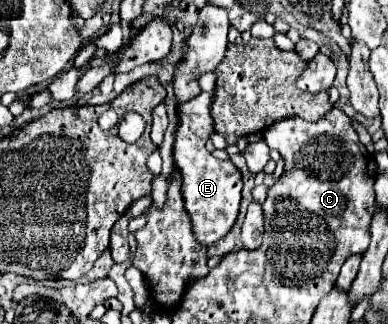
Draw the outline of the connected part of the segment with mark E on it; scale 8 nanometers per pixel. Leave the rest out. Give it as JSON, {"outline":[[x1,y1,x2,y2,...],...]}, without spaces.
{"outline":[[204,91,192,97,190,101,180,103,178,107,180,121,178,121,178,131,174,139,174,161,182,181,184,209,190,217,192,233,196,241,206,247,220,241,236,223,240,191,242,191,242,175,232,165,232,161,214,159,210,151,204,147,210,133,214,131,210,103,212,103,212,93,204,93]]}

